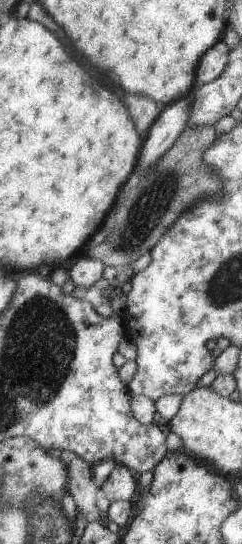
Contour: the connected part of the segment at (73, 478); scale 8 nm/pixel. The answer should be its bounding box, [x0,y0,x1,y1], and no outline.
[44,449,103,523]

